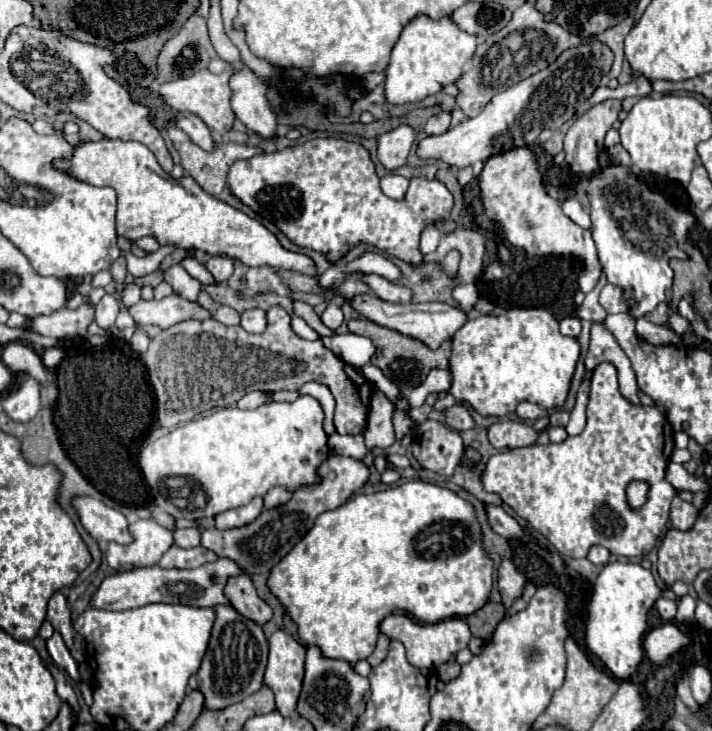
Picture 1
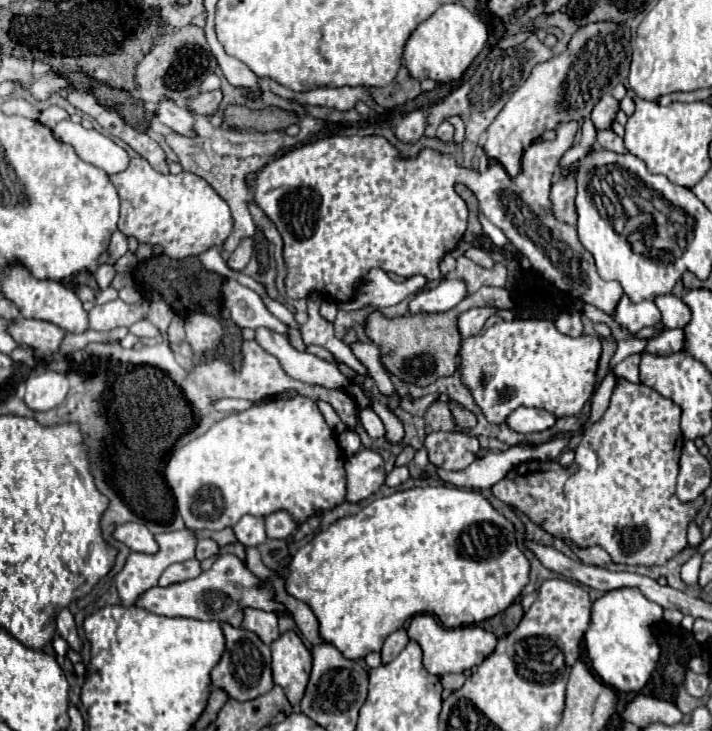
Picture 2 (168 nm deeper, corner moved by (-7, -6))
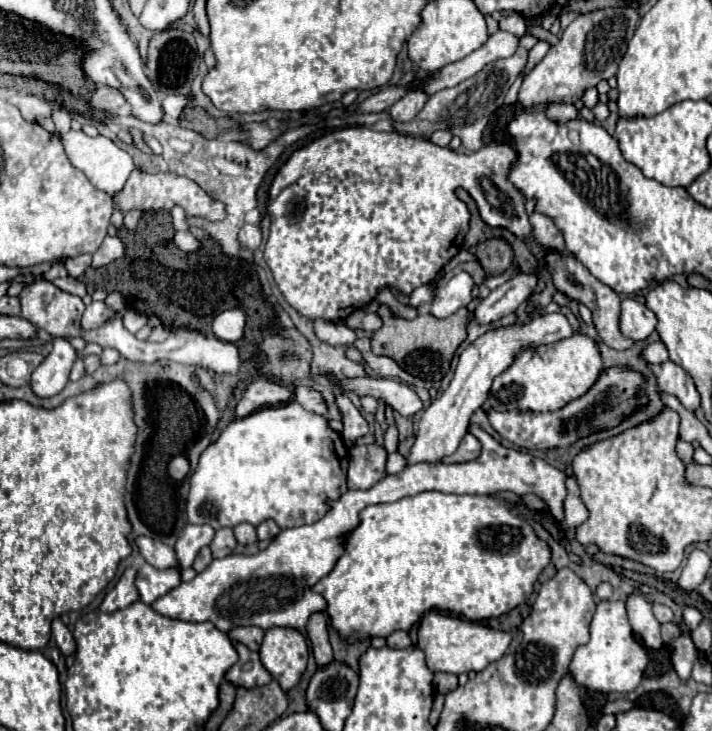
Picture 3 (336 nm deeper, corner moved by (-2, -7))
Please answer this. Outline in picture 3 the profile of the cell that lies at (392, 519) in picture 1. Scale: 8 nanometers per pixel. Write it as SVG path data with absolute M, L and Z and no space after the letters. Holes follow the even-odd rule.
M423 491L395 503L365 507L359 517L361 525L347 535L345 553L333 571L313 587L327 601L331 625L347 641L387 637L397 629L413 629L423 613L433 609L457 613L469 621L499 617L533 595L541 571L551 563L551 549L535 529L491 495Z

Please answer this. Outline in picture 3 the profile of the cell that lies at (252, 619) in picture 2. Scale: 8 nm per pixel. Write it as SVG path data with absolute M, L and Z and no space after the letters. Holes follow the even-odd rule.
M235 627L229 631L229 637L237 643L247 645L251 651L259 651L263 641L263 629L261 627Z

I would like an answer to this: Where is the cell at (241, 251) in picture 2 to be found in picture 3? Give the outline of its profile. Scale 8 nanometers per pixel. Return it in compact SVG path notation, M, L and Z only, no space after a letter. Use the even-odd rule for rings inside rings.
M255 223L255 225L245 225L241 231L239 231L239 241L243 247L247 249L257 249L259 243L261 243L261 225Z

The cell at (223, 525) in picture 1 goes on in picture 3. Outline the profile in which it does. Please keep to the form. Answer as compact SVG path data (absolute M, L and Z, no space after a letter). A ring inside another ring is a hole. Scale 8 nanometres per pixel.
M241 523L241 525L237 525L237 527L233 529L233 533L235 533L237 543L247 545L247 543L255 543L255 541L257 541L257 533L255 533L255 527L253 527L251 523Z

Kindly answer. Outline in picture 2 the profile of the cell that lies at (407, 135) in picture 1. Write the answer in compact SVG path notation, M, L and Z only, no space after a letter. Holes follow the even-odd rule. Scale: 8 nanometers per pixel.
M414 110L406 118L398 120L398 124L394 128L394 134L404 144L416 144L424 136L424 128L426 128L424 112L422 110Z

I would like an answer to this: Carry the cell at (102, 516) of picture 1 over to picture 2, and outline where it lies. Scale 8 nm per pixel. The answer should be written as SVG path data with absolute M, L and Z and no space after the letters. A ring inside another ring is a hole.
M126 522L126 524L114 524L112 538L126 544L132 552L144 552L154 554L158 550L158 544L154 542L154 536L148 532L146 526L140 522Z

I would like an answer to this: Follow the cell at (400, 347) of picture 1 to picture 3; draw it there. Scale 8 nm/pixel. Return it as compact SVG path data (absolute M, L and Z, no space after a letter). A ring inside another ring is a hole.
M387 305L379 307L379 317L383 321L383 327L373 333L371 347L375 355L389 355L393 357L405 371L413 373L415 377L423 377L427 381L439 381L443 373L447 371L453 353L457 351L459 343L467 337L467 315L469 311L461 307L457 313L453 313L447 319L435 319L429 313L417 315L415 319L403 319L395 317Z

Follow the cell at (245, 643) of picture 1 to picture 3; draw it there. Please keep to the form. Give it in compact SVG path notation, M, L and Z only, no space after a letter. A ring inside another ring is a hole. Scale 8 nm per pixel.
M235 643L235 649L239 653L239 661L227 671L225 679L231 681L237 687L259 687L271 681L269 671L261 665L259 653L249 651L245 645Z

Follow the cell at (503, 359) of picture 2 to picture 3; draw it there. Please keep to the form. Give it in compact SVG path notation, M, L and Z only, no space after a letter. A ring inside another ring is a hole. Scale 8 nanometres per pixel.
M575 333L569 339L561 339L553 345L541 345L537 349L527 349L517 355L515 363L495 377L491 395L483 409L499 411L557 411L571 403L573 399L585 395L589 387L601 375L603 361L593 339Z

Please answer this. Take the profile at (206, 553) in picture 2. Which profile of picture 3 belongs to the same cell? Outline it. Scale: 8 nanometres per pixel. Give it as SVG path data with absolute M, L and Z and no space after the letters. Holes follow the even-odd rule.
M203 547L203 549L199 551L195 563L193 563L193 569L195 569L197 573L201 573L211 561L213 561L213 557L211 557L211 549L209 549L209 547Z

